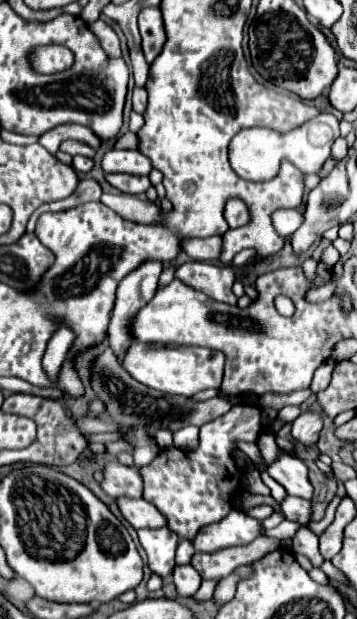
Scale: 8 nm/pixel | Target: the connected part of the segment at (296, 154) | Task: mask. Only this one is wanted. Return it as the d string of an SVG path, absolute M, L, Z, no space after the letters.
M321 112L303 126L285 134L267 127L243 129L229 144L229 162L241 178L255 182L274 178L279 172L282 160L289 160L305 174L311 174L321 170L331 154L335 138L339 138L339 120L327 112Z

